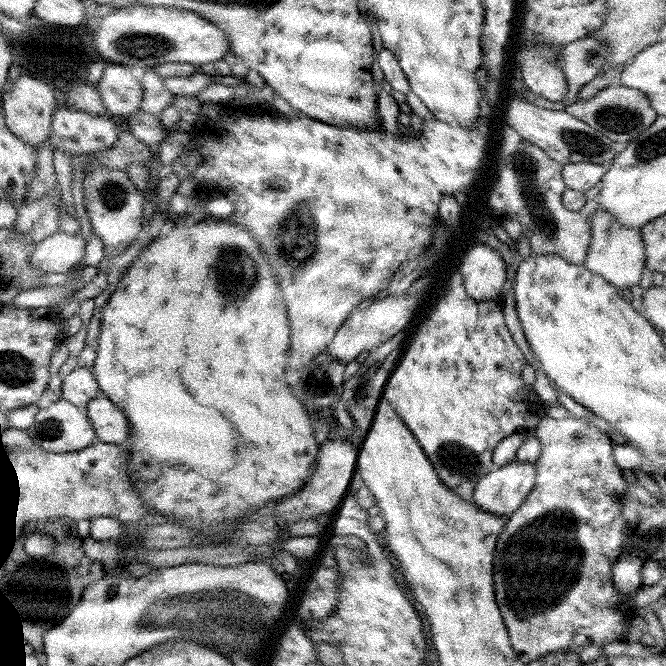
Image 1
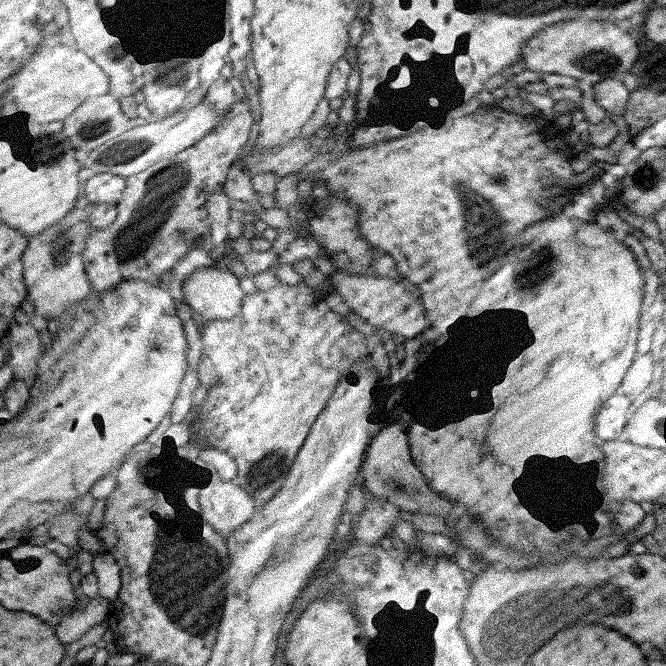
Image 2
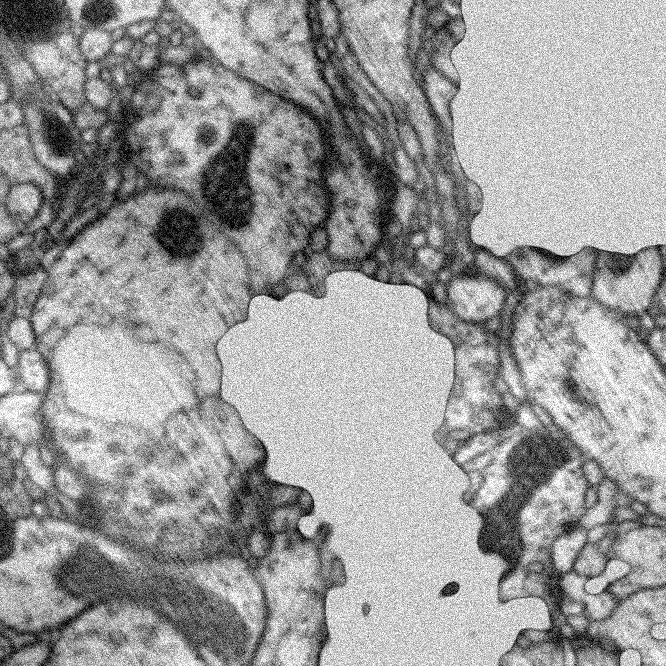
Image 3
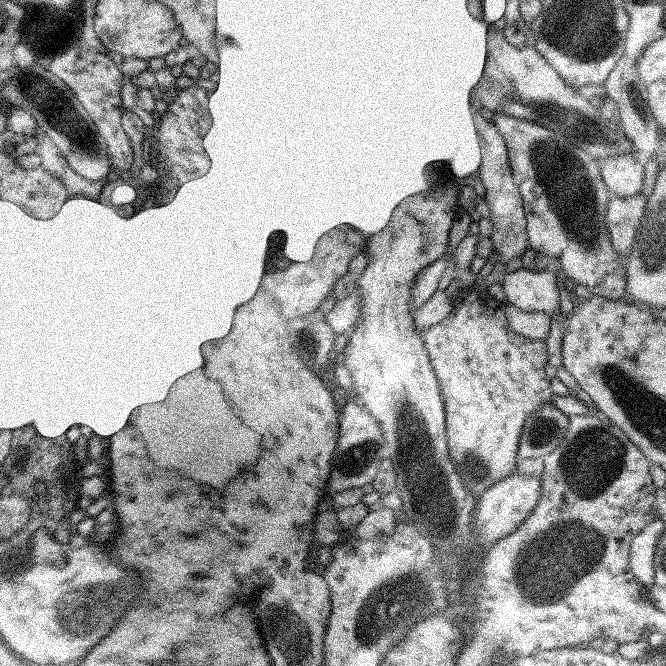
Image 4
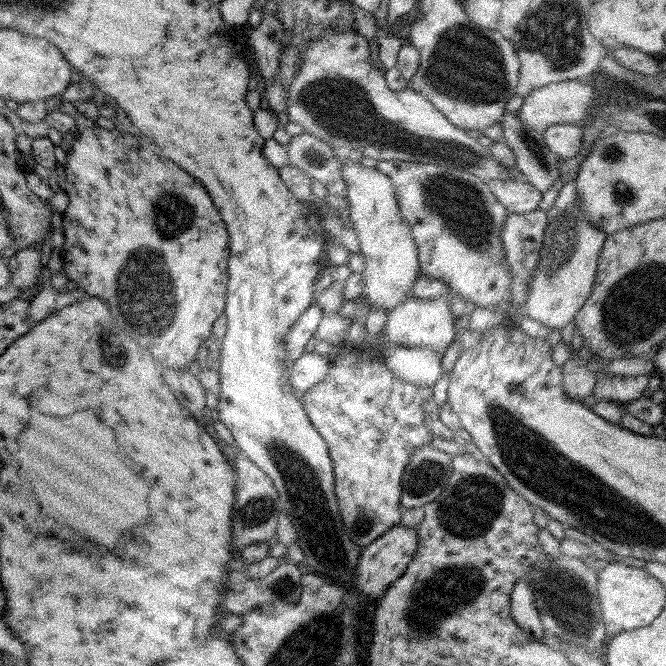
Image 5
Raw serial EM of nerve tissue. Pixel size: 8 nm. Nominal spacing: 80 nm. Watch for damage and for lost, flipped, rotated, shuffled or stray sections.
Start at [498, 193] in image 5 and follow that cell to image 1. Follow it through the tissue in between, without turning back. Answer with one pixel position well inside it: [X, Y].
[583, 176]

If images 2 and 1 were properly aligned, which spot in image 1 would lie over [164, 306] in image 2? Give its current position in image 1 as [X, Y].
[527, 281]

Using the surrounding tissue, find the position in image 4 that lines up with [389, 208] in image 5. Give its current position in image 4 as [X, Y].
[507, 176]

